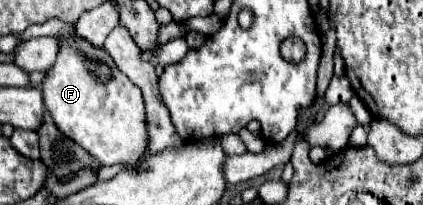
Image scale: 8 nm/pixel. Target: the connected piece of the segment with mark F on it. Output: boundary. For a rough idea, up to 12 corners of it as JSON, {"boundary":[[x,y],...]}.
{"boundary":[[76,34],[40,90],[102,166],[148,150],[142,94]]}

